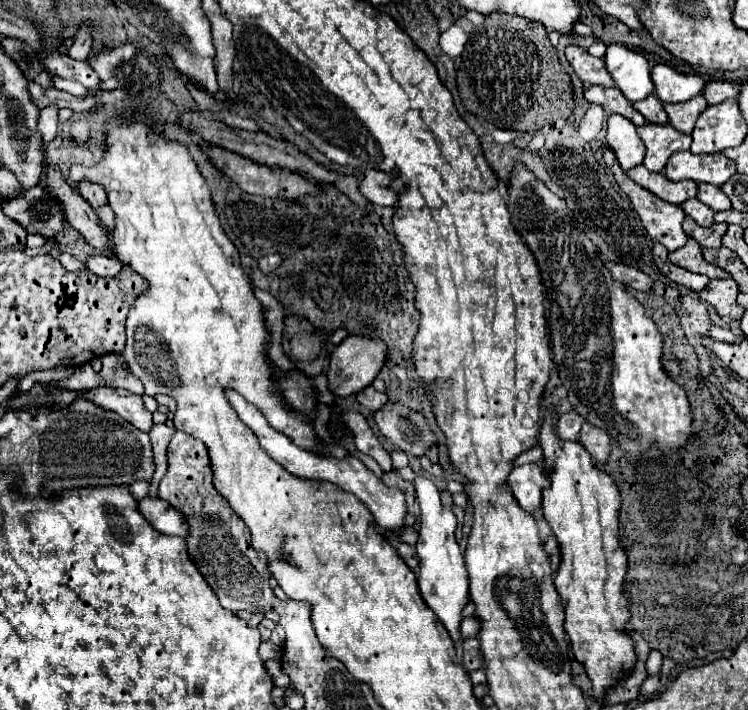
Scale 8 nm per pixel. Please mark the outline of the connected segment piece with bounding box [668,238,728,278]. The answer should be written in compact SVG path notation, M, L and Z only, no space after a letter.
M688 238L686 246L670 252L668 260L672 264L684 268L684 270L690 270L690 272L696 272L696 274L704 274L708 278L728 278L728 272L724 272L722 268L716 268L714 264L704 260L700 244L696 244L696 240L692 240L692 238Z

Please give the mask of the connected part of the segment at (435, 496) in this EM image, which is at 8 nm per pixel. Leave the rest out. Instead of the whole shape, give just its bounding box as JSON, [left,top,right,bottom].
[416,476,468,642]

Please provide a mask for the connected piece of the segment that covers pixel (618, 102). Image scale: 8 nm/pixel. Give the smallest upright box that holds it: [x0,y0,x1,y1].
[584,86,646,126]

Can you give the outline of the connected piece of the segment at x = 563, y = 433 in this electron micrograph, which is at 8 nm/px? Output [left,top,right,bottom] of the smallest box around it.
[558,410,584,440]

